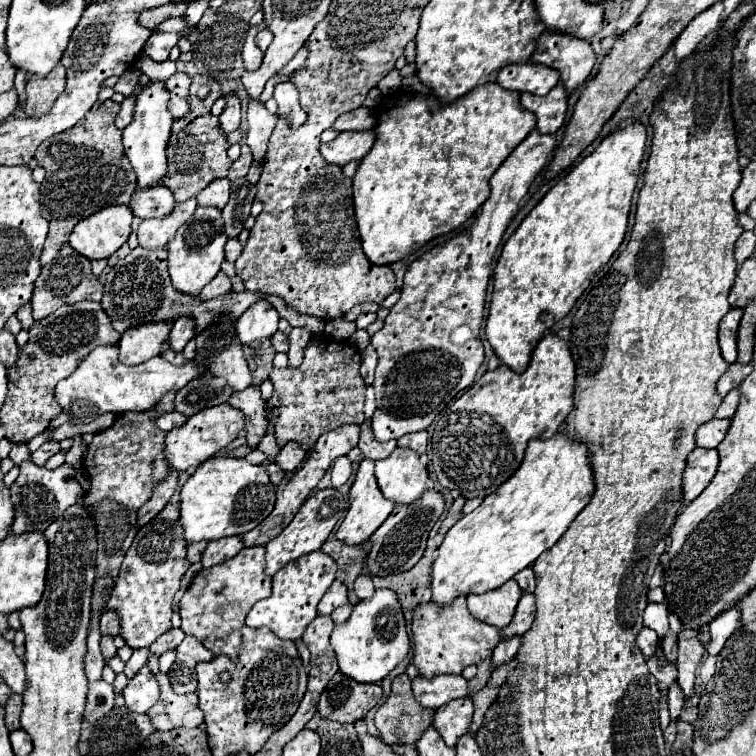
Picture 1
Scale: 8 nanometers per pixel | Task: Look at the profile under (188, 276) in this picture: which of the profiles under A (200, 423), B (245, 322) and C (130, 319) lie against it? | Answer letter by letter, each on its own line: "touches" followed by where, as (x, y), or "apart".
A: apart
B: apart
C: touches (170, 278)

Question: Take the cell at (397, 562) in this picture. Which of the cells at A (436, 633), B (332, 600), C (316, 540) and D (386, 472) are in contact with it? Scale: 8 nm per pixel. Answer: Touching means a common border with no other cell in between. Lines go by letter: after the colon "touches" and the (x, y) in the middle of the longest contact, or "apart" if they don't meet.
A: apart
B: apart
C: apart
D: touches (414, 500)

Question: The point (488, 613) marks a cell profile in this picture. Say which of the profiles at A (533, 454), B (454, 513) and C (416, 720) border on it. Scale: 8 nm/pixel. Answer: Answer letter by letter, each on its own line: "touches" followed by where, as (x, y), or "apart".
A: touches (490, 591)
B: apart
C: apart

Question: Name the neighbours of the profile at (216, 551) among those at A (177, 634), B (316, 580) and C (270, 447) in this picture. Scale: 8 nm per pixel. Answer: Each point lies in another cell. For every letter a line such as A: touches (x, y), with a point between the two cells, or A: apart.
A: apart
B: apart
C: apart

